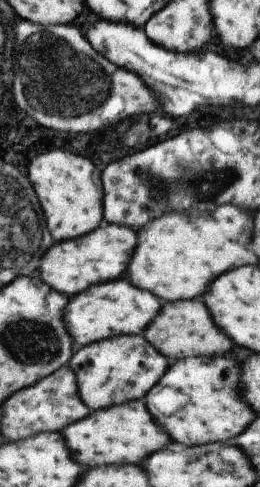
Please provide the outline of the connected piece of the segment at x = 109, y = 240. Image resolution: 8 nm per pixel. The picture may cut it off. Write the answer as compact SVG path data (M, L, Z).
M106 223L100 224L96 230L92 231L92 234L86 234L82 238L55 242L54 246L48 250L48 254L42 258L35 276L45 282L50 289L57 290L69 298L91 286L120 278L128 268L128 262L134 254L138 238L132 228L116 226L112 223L110 226L108 224L104 226L104 224Z

